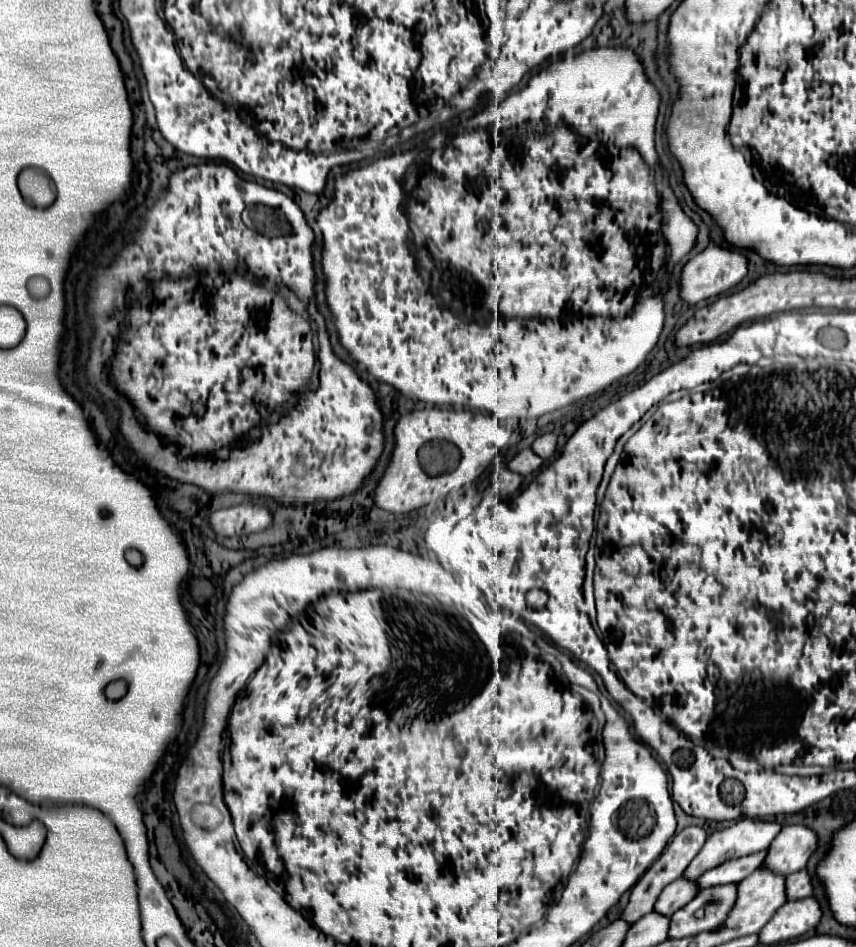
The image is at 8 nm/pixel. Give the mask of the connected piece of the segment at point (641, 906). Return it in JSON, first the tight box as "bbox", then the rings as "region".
{"bbox":[623,826,707,922],"region":[[[687,826],[687,828],[683,828],[679,834],[675,834],[673,840],[671,840],[671,844],[665,848],[665,852],[653,862],[653,866],[651,866],[651,868],[643,874],[643,878],[635,884],[635,888],[633,888],[633,892],[631,892],[631,900],[629,900],[629,904],[627,904],[625,912],[623,912],[623,918],[629,920],[629,922],[635,922],[637,918],[641,918],[641,916],[645,916],[647,912],[651,912],[651,910],[653,910],[653,904],[655,904],[655,900],[657,900],[657,896],[661,894],[661,890],[663,890],[669,882],[673,882],[673,880],[677,880],[677,878],[683,876],[683,872],[685,872],[685,868],[689,866],[689,862],[691,862],[691,860],[699,854],[699,850],[703,848],[705,840],[707,840],[707,834],[705,834],[705,830],[699,828],[699,826]]]}

